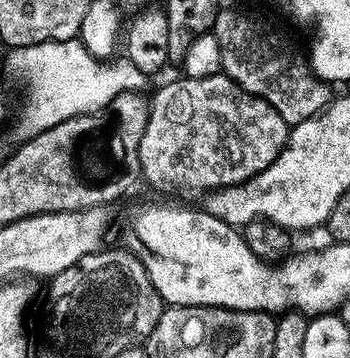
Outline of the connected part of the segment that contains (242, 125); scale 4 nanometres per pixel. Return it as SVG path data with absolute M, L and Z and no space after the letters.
M274 63L274 67L266 65L266 77L262 79L260 87L256 87L258 96L244 92L234 80L223 73L201 79L179 77L173 83L158 88L156 96L150 99L146 129L142 134L141 148L138 149L143 182L148 182L160 191L192 195L195 191L212 193L217 189L237 187L262 173L262 169L269 167L284 147L284 122L296 126L324 110L332 100L331 86L315 75L294 73L296 79L292 79L290 75L292 73L288 73L286 67L278 67L278 63Z

